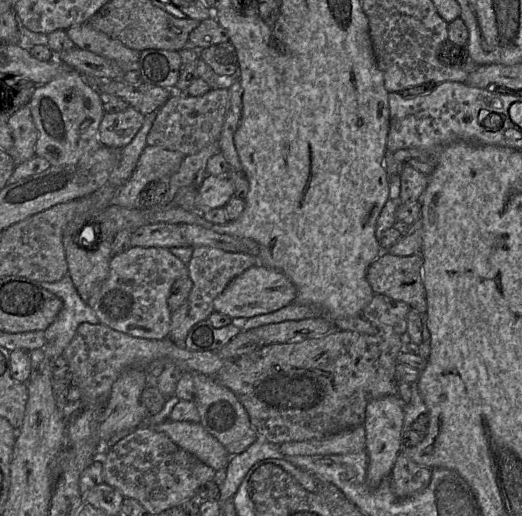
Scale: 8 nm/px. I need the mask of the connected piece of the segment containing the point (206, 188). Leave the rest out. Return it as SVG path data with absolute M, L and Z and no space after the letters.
M206 175L198 188L196 205L199 210L224 207L234 194L234 184L227 176Z

